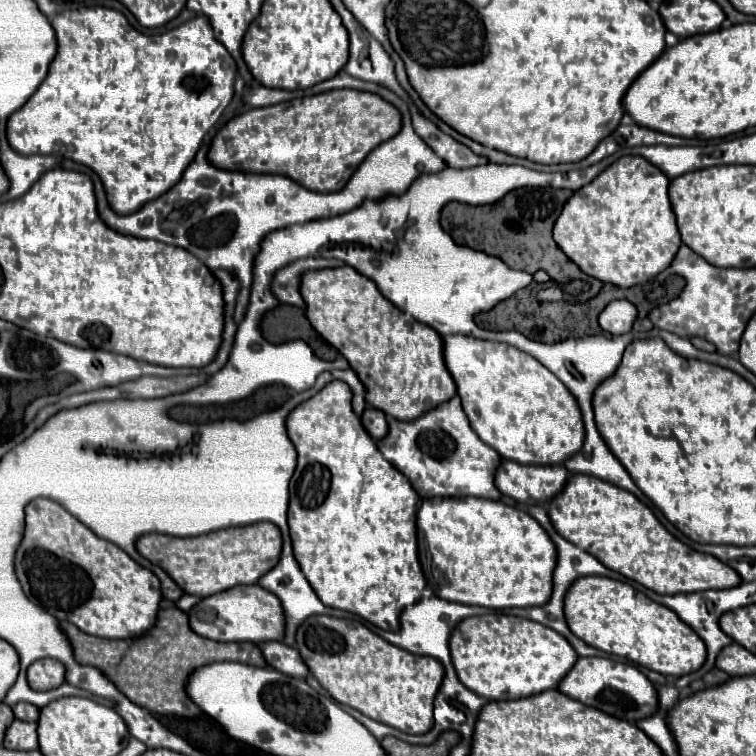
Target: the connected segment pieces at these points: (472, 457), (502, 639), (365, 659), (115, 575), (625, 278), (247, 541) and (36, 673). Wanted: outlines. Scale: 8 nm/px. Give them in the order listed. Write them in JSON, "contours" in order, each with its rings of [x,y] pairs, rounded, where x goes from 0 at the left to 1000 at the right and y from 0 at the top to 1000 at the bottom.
{"contours":[[[[608,525],[585,533],[579,541],[566,544],[548,557],[513,554],[513,562],[516,570],[500,583],[500,594],[526,623],[542,634],[545,644],[558,660],[624,655],[659,663],[664,657],[653,639],[661,602],[638,586],[627,573],[611,541]]],[[[667,811],[619,816],[606,824],[595,845],[595,864],[606,898],[630,919],[651,927],[693,925],[735,911],[765,874],[759,856],[749,851],[749,843],[733,837],[733,832]]],[[[421,813],[407,816],[399,829],[392,837],[392,856],[407,880],[410,890],[423,901],[423,906],[447,927],[460,935],[468,935],[479,946],[497,951],[503,956],[511,956],[521,964],[529,964],[534,970],[558,972],[566,964],[574,962],[574,925],[582,914],[582,906],[587,901],[587,882],[574,869],[556,869],[548,864],[540,864],[513,848],[508,848],[503,840],[492,837],[484,827],[468,819],[447,819],[437,813]]],[[[45,660],[34,671],[34,702],[21,729],[21,761],[40,795],[58,803],[79,821],[93,821],[111,837],[140,845],[175,845],[190,840],[209,816],[214,776],[212,766],[172,739],[156,721],[132,713],[82,668],[69,660]]],[[[825,205],[749,266],[733,295],[733,319],[780,366],[817,380],[852,377],[886,351],[902,324],[894,284],[884,263],[884,245],[886,237],[870,221],[860,218],[860,213],[852,208]]],[[[352,689],[325,697],[304,697],[262,710],[228,710],[214,705],[188,708],[180,726],[201,745],[212,747],[241,776],[241,782],[259,790],[278,790],[310,774],[341,771],[347,761],[365,750],[373,731],[370,700]]],[[[74,872],[45,874],[37,885],[37,903],[48,914],[74,911],[87,901],[87,882]]]]}

